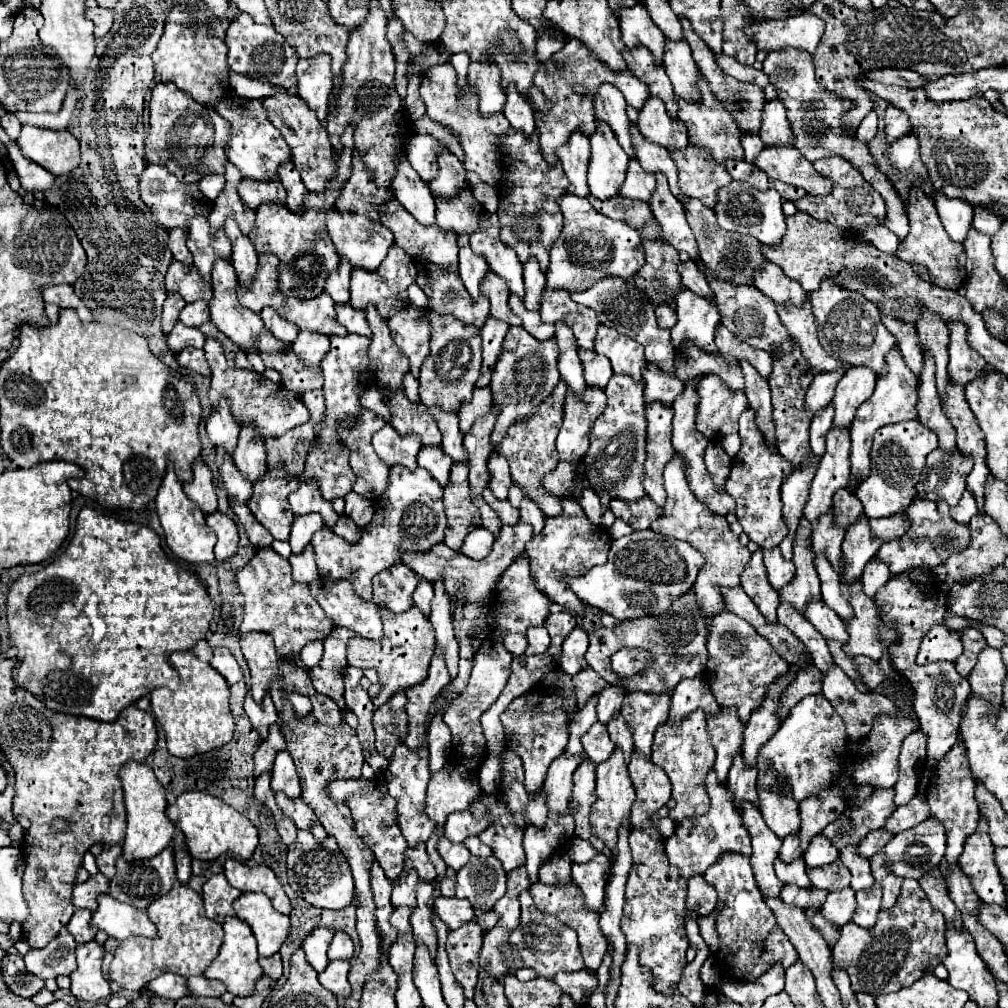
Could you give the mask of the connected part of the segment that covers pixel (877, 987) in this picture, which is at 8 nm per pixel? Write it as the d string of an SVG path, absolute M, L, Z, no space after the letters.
M904 879L898 901L890 911L878 913L874 927L864 929L850 921L840 929L840 939L832 947L832 957L848 971L854 991L864 991L866 983L870 983L870 993L876 997L910 987L914 981L922 979L922 975L932 973L948 955L944 929L946 923L942 915L930 907L918 881Z

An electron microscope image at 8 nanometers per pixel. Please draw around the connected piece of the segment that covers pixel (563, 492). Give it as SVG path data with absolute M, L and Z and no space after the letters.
M558 463L556 471L550 471L546 479L542 479L542 487L546 487L546 491L558 499L570 497L570 483L574 483L574 475L578 475L578 479L586 479L578 467L570 467L570 463Z

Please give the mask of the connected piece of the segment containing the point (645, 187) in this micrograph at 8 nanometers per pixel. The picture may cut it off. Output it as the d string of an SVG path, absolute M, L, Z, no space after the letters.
M630 159L628 171L626 171L626 179L624 179L622 187L620 187L620 195L628 197L628 199L648 201L652 197L654 189L656 189L654 175L646 173L636 159Z

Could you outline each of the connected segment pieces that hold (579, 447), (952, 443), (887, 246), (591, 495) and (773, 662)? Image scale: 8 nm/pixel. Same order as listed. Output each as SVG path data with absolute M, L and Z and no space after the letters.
M588 387L582 399L574 399L570 391L564 403L564 423L560 427L556 447L562 461L578 463L588 451L590 431L598 415L606 409L606 395L598 387Z
M924 351L924 365L922 365L922 375L918 375L920 385L918 385L918 419L922 425L932 429L938 435L940 447L944 451L950 451L956 447L956 435L954 427L948 421L948 417L942 411L940 405L940 395L936 391L936 381L934 381L934 361L930 359L930 353Z
M882 225L880 227L866 227L866 229L862 229L860 239L864 243L874 245L876 249L880 249L884 253L890 253L890 255L896 255L900 243L898 237L892 235L892 231L888 227L882 227Z
M582 487L582 495L578 495L578 503L582 505L586 517L594 525L602 525L602 509L600 509L600 499L592 487Z
M720 611L712 617L708 627L708 663L706 681L718 705L738 707L740 719L746 723L750 713L762 705L768 685L788 671L788 663L774 651L774 647L732 611Z

